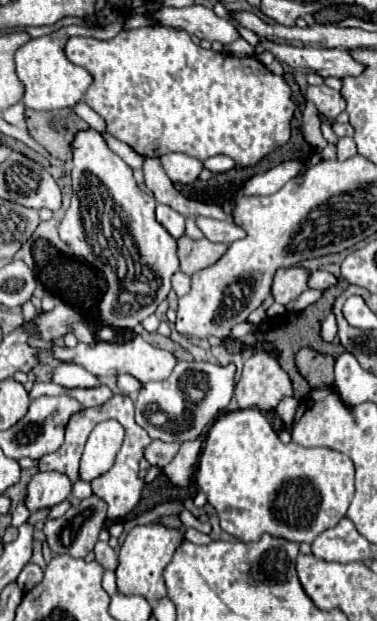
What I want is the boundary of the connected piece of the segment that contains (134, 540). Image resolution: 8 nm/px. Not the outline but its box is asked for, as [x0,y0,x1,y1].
[116,523,184,603]

